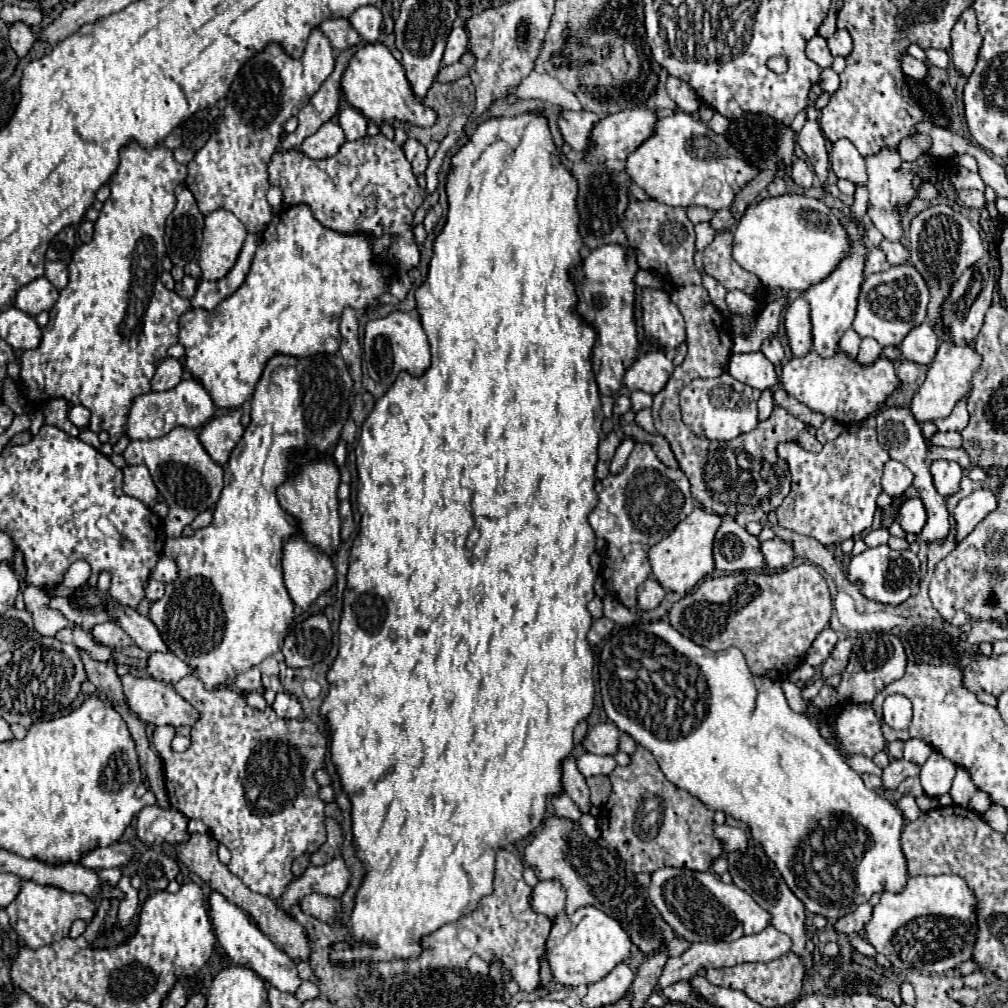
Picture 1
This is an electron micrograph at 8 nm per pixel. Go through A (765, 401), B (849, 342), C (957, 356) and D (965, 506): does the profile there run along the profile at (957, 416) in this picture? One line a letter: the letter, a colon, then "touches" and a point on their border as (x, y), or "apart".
A: apart
B: apart
C: touches (951, 411)
D: apart

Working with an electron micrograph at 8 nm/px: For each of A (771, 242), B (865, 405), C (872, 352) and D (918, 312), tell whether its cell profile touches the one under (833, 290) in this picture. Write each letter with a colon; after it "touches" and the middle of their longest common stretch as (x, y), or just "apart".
A: touches (838, 264)
B: touches (824, 356)
C: apart
D: touches (857, 300)

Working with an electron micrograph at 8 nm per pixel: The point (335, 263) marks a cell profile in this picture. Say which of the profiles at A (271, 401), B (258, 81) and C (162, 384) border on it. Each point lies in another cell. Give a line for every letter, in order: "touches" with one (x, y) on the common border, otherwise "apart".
A: touches (288, 355)
B: touches (266, 226)
C: touches (183, 368)

